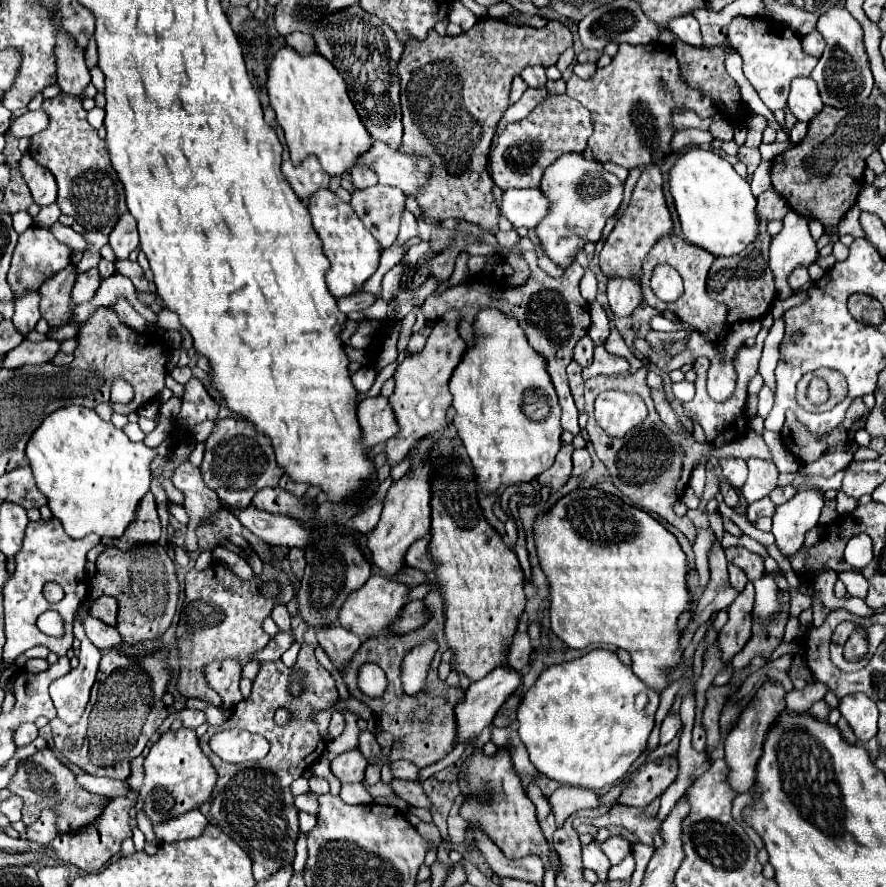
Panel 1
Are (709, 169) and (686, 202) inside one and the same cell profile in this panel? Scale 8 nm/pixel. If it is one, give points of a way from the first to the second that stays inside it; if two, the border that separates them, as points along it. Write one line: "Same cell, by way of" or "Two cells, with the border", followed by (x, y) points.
Same cell, by way of (701, 185)

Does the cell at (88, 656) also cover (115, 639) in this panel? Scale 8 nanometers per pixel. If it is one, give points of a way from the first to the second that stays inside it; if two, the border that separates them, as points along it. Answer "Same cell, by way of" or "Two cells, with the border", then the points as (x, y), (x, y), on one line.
Two cells, with the border (92, 615), (84, 620), (83, 625), (89, 641), (102, 652)

